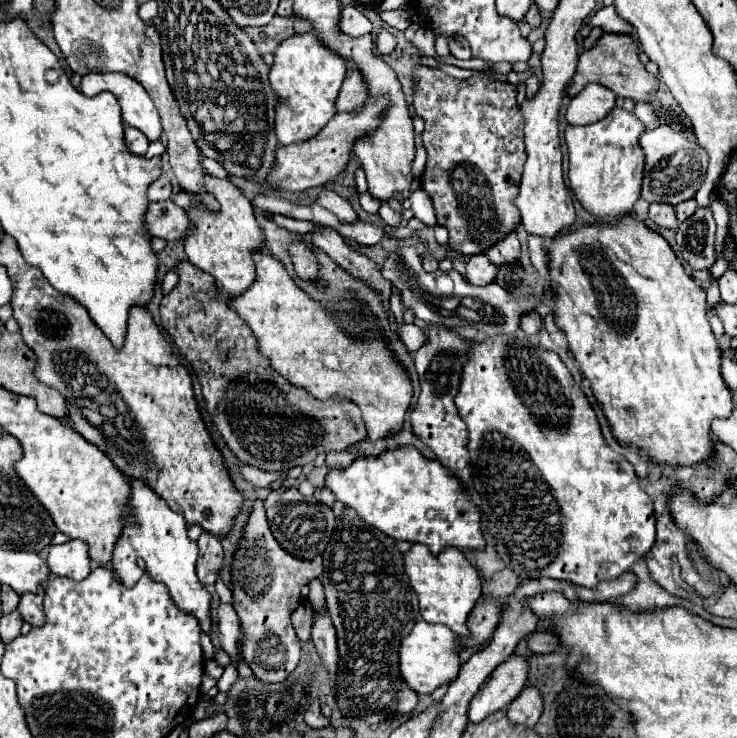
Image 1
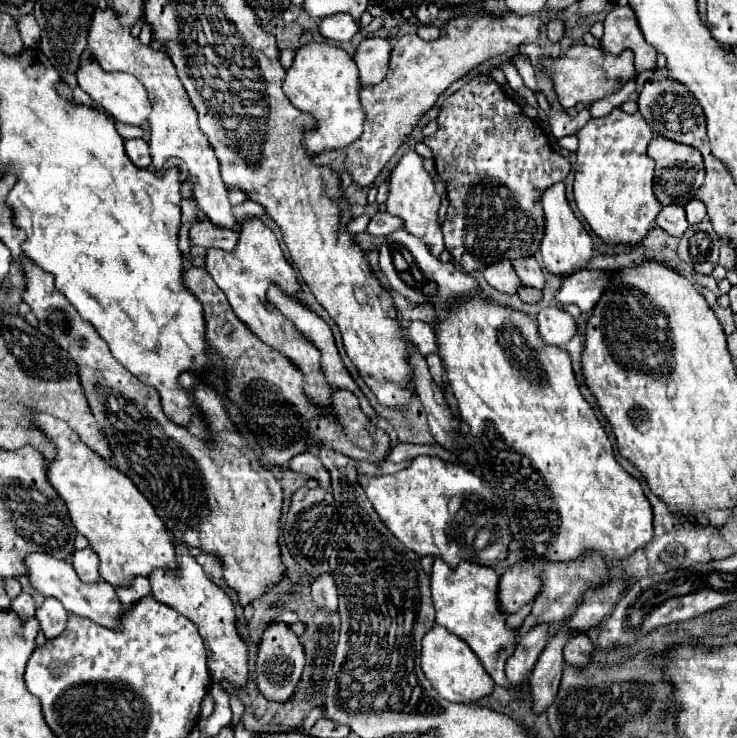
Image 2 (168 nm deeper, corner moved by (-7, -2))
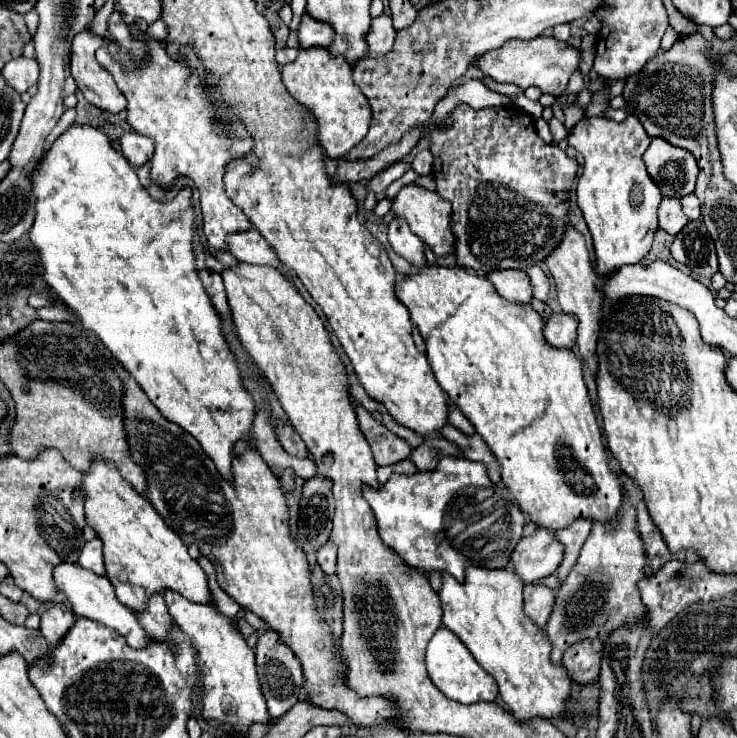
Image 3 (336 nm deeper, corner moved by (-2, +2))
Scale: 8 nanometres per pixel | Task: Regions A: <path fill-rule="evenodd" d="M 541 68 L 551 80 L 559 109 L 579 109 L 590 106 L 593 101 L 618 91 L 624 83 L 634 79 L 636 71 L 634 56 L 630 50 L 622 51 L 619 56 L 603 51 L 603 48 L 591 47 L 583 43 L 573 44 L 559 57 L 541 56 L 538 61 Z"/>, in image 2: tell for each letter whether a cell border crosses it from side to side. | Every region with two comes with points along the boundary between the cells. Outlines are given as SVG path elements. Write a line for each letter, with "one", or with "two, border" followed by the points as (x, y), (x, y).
A: one

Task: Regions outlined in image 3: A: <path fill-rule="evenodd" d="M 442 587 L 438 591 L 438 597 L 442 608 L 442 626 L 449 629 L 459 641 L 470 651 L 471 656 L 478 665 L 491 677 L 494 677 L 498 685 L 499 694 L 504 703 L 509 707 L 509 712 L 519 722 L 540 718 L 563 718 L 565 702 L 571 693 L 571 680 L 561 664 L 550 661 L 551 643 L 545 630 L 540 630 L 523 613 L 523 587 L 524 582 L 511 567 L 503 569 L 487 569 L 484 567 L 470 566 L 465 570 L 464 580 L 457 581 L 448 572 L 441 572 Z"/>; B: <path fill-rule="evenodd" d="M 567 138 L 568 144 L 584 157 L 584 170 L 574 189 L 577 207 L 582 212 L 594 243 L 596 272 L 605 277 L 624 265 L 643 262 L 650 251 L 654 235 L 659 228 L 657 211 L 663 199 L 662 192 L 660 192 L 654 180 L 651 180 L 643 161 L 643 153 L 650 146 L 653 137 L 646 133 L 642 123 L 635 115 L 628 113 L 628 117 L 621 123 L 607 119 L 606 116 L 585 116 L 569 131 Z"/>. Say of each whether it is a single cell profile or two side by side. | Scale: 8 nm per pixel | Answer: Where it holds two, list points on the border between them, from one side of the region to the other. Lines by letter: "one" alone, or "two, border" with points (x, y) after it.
A: one
B: one

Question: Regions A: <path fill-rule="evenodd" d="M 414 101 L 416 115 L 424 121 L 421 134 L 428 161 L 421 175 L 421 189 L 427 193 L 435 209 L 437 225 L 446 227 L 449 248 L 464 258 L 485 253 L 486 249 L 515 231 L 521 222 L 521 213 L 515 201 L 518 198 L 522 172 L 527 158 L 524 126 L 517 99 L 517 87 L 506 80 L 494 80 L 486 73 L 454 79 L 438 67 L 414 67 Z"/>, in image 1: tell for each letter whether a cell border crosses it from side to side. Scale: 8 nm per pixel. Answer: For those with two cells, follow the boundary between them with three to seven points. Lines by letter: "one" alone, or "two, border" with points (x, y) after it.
A: one

